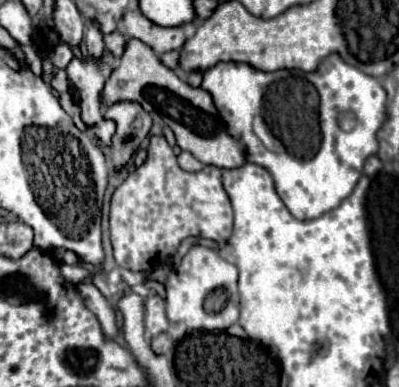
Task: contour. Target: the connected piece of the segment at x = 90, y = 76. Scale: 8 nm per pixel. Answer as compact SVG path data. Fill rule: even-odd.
M105 54L99 62L93 58L89 60L73 58L65 68L75 88L77 102L81 106L81 118L91 128L93 136L97 136L103 144L109 144L111 136L115 134L115 122L103 118L103 110L99 102L103 84L111 74L111 64L113 64L113 56Z

